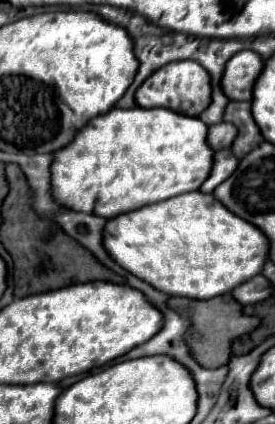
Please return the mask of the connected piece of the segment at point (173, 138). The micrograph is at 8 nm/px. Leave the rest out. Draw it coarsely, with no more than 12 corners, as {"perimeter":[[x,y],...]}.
{"perimeter":[[111,109],[53,153],[51,195],[103,219],[197,191],[207,125]]}

